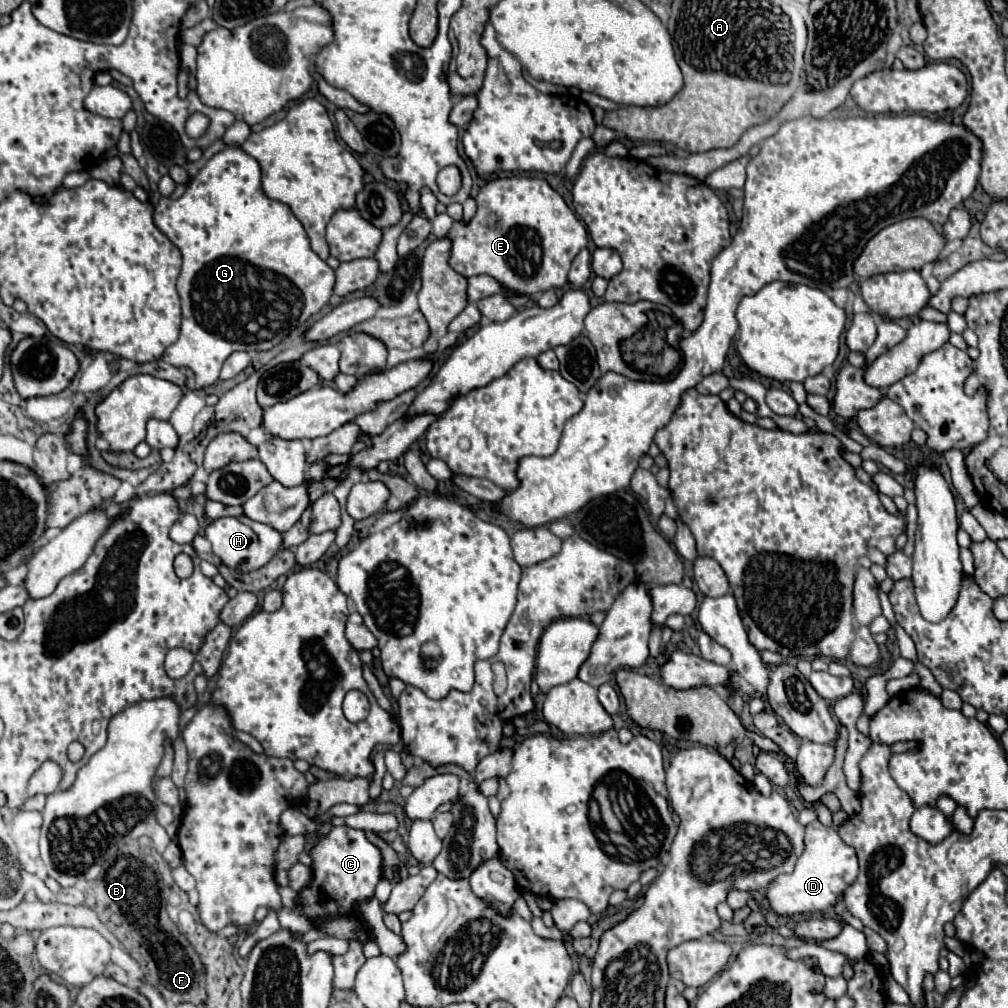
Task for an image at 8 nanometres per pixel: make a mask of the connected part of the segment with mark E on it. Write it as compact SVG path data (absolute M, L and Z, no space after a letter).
M510 176L488 182L476 196L478 212L470 222L454 222L448 238L452 240L450 266L464 276L488 274L518 294L536 294L550 288L562 288L574 256L586 248L588 232L576 214L566 206L564 198L542 178Z

